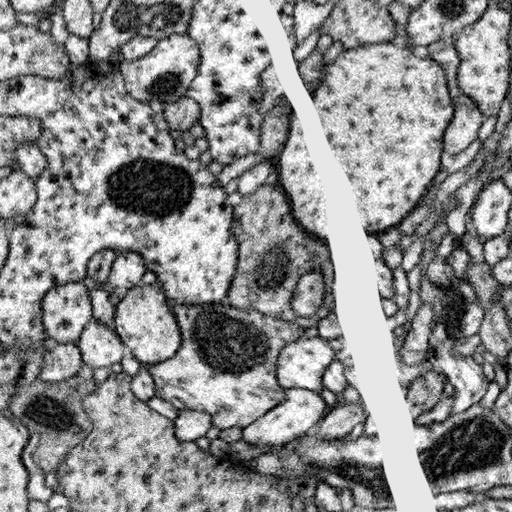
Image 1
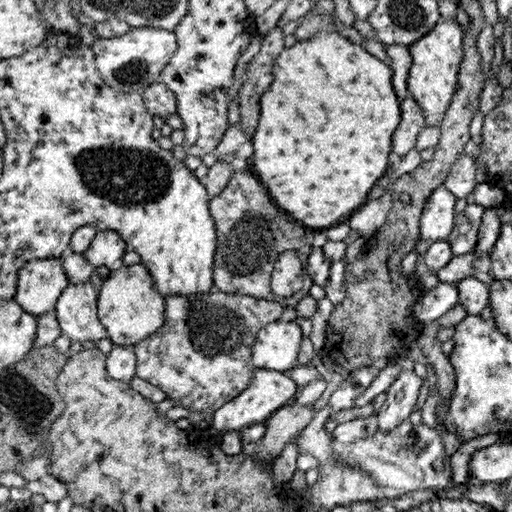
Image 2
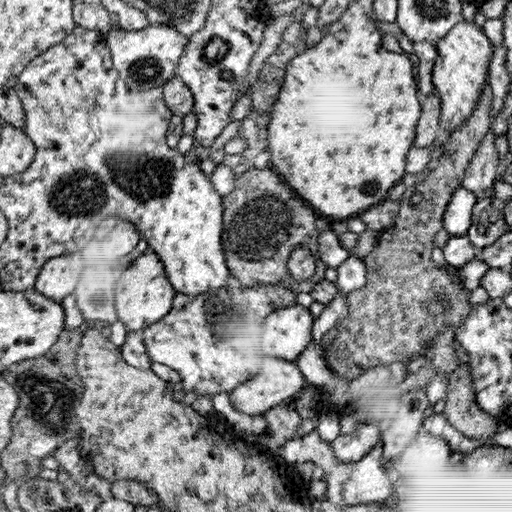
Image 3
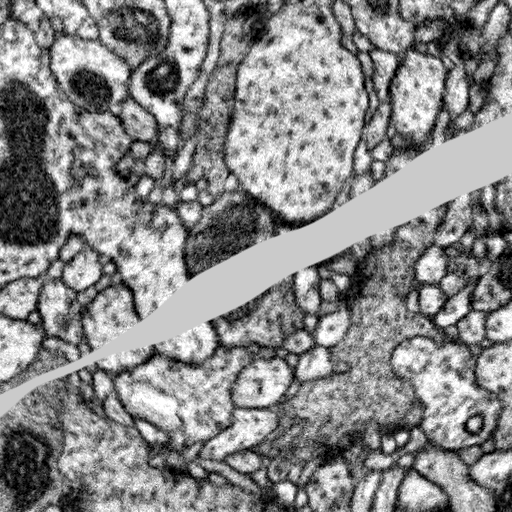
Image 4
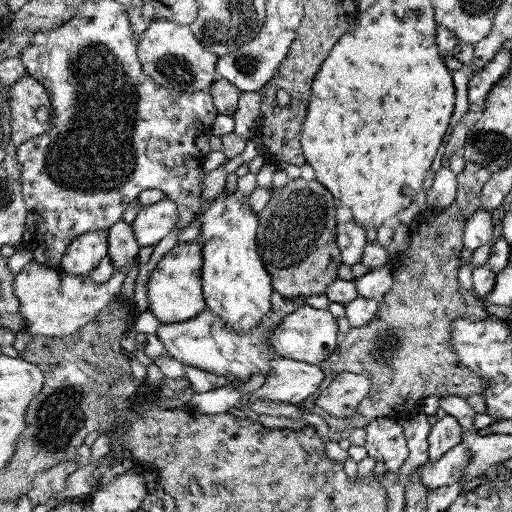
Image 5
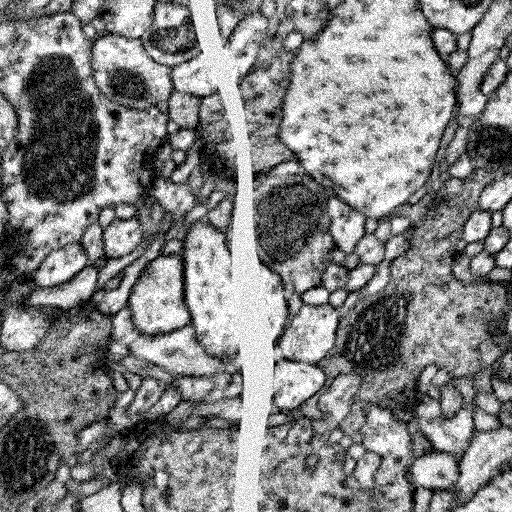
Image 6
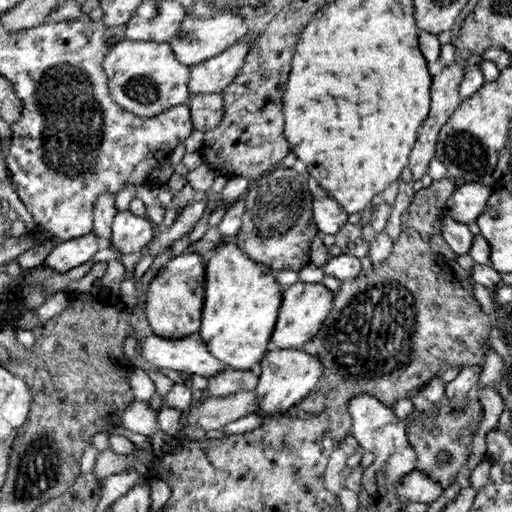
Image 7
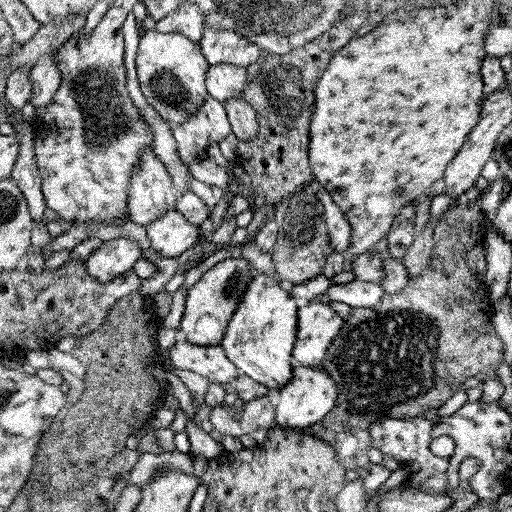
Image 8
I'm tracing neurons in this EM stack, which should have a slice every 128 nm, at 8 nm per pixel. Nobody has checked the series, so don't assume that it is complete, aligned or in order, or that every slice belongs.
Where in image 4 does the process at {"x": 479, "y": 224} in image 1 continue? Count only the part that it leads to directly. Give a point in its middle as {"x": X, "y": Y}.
{"x": 432, "y": 268}

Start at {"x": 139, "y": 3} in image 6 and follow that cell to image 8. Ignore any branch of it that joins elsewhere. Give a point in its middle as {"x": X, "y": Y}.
{"x": 188, "y": 19}

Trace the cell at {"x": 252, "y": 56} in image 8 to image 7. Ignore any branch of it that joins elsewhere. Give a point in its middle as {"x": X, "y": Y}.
{"x": 197, "y": 41}

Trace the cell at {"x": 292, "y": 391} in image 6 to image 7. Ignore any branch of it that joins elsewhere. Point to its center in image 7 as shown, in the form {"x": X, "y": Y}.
{"x": 286, "y": 378}

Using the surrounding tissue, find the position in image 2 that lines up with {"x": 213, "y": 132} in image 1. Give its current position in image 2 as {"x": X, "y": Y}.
{"x": 185, "y": 117}

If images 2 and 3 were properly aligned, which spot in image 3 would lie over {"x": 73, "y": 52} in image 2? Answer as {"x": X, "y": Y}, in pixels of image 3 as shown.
{"x": 95, "y": 46}

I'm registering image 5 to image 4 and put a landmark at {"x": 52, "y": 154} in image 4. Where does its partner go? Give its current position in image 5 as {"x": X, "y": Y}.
{"x": 134, "y": 127}

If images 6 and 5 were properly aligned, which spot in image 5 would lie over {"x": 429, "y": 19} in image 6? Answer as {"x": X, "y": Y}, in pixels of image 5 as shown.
{"x": 445, "y": 25}

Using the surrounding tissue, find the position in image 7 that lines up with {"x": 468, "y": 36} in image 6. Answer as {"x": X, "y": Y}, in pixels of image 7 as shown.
{"x": 441, "y": 35}

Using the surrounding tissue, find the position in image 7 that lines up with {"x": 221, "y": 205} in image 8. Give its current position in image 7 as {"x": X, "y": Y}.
{"x": 176, "y": 200}

